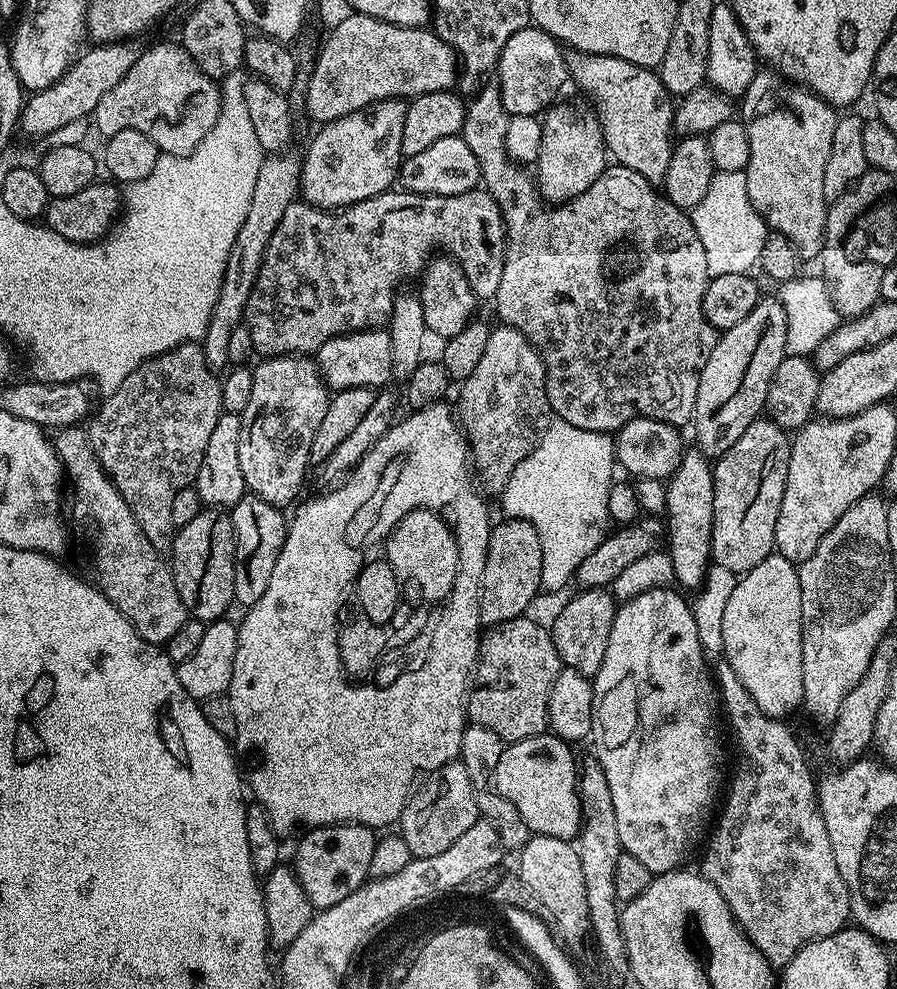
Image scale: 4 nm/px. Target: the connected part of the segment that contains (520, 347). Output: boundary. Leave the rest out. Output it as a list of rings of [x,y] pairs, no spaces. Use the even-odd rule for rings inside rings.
[[[496,326],[488,333],[486,350],[482,353],[478,366],[474,366],[474,374],[470,374],[470,378],[462,381],[459,388],[458,419],[460,427],[466,433],[471,463],[478,476],[478,471],[480,471],[480,476],[484,479],[483,491],[499,494],[504,491],[506,482],[510,482],[510,474],[514,474],[514,466],[518,466],[522,458],[532,453],[541,431],[550,423],[544,360],[540,357],[539,350],[519,330],[507,326]]]

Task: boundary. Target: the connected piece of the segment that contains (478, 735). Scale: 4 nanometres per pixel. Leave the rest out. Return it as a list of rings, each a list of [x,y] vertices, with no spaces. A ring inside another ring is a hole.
[[[469,723],[462,734],[459,759],[466,766],[466,774],[470,774],[470,782],[476,795],[481,817],[489,820],[494,826],[494,830],[498,830],[498,838],[505,850],[516,854],[526,846],[530,833],[526,822],[522,822],[522,814],[518,814],[518,810],[514,810],[514,806],[510,802],[506,802],[506,798],[502,798],[502,794],[496,791],[492,779],[492,770],[498,766],[498,758],[502,758],[502,750],[505,747],[506,742],[502,738],[498,738],[498,734],[494,734],[494,730]]]

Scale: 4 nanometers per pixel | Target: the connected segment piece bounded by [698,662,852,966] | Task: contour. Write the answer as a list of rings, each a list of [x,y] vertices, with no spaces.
[[[720,662],[717,668],[715,665],[714,680],[718,685],[718,696],[722,701],[723,715],[724,712],[728,715],[728,724],[736,731],[736,773],[732,776],[732,785],[729,788],[727,785],[726,795],[723,797],[723,800],[725,799],[724,809],[721,810],[720,817],[716,820],[716,829],[713,830],[712,837],[709,838],[708,845],[704,848],[704,857],[701,858],[698,868],[702,875],[720,891],[721,898],[728,905],[731,919],[747,936],[749,942],[759,950],[765,961],[772,966],[783,966],[792,961],[794,954],[798,954],[798,950],[802,950],[802,946],[827,936],[833,936],[835,932],[841,932],[846,927],[852,910],[848,901],[846,882],[842,882],[842,874],[838,874],[838,862],[834,862],[834,849],[830,846],[830,834],[826,834],[826,822],[820,817],[817,781],[815,779],[812,781],[812,772],[808,769],[807,762],[804,761],[804,752],[800,749],[795,734],[787,728],[789,725],[785,721],[770,718],[766,714],[762,714],[762,710],[758,710],[758,702],[754,702],[754,698],[750,698],[750,690],[746,690],[746,686],[742,686],[742,682],[738,682],[738,674],[734,674],[734,670],[728,663]]]

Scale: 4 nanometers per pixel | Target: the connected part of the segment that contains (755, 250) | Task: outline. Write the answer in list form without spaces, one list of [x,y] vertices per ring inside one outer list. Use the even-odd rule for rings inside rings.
[[[740,171],[716,172],[711,180],[710,189],[694,209],[691,209],[692,225],[698,231],[706,253],[707,270],[711,277],[722,274],[749,273],[758,263],[765,246],[765,239],[770,235],[767,224],[752,208],[746,192],[746,176]]]

